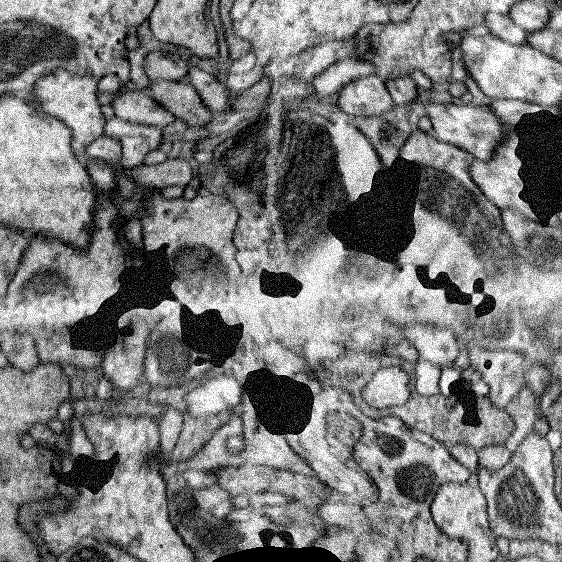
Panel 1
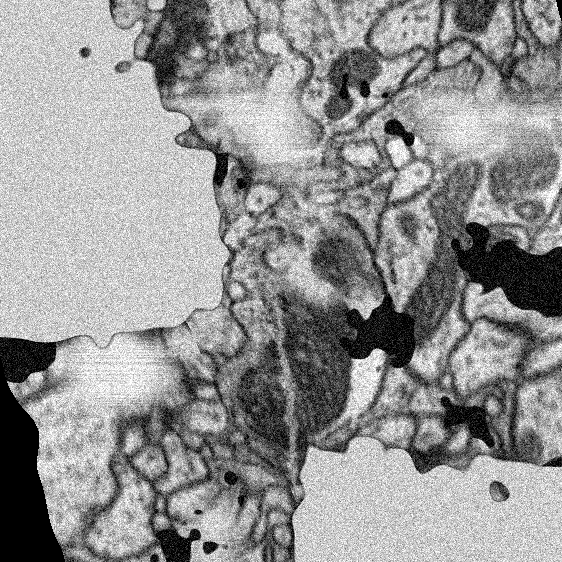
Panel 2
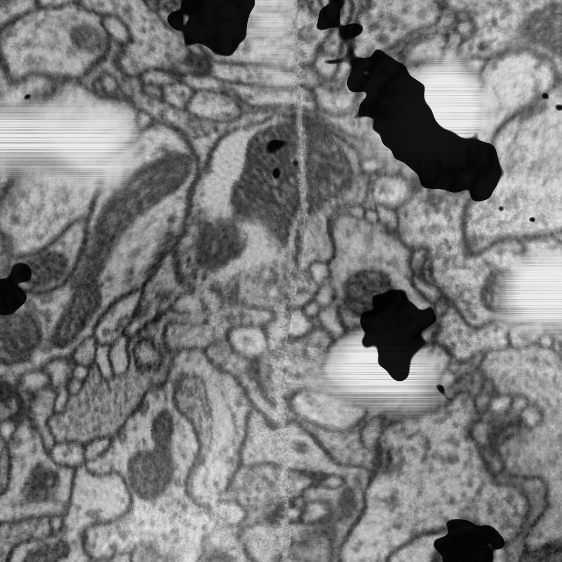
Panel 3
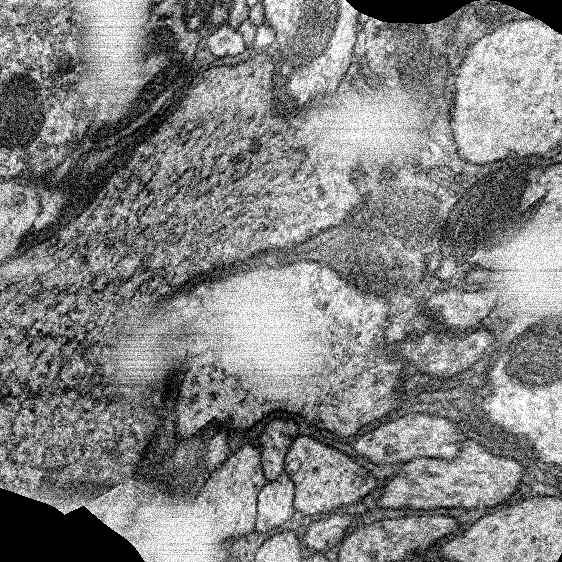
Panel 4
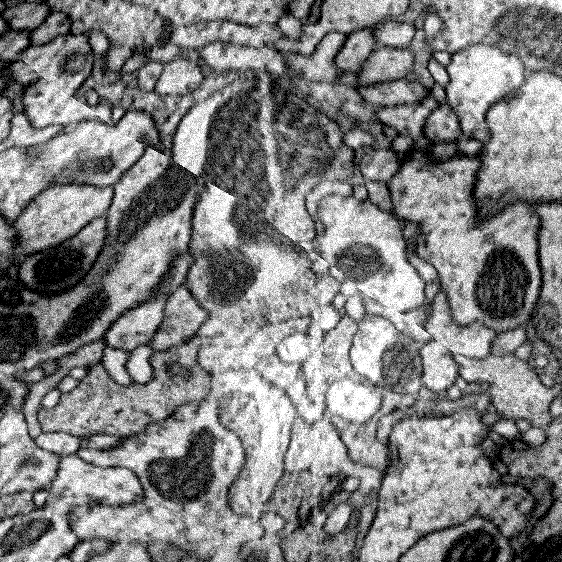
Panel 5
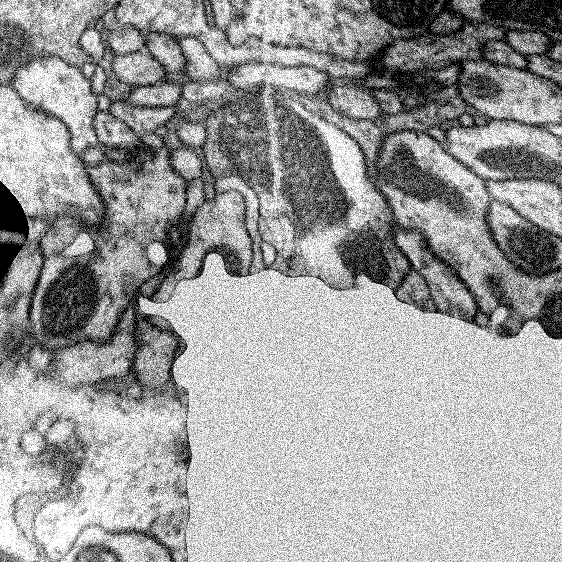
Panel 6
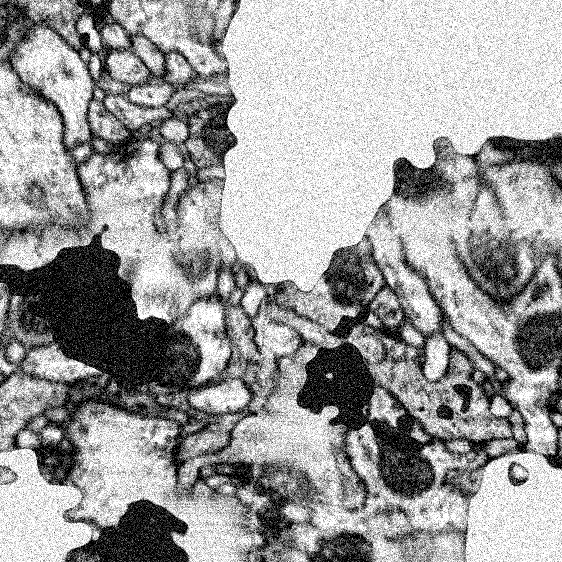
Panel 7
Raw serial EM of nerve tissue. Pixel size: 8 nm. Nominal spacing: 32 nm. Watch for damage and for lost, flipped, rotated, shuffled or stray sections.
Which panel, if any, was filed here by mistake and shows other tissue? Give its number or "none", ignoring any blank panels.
4

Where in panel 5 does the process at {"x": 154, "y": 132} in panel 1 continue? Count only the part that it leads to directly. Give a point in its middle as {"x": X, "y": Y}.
{"x": 409, "y": 121}

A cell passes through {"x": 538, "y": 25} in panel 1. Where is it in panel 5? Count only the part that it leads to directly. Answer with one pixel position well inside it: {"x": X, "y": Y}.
{"x": 21, "y": 17}

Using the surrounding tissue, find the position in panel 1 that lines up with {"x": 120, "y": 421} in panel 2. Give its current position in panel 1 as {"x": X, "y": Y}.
{"x": 88, "y": 184}

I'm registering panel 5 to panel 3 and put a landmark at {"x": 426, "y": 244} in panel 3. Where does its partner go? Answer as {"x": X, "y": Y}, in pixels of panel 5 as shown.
{"x": 426, "y": 215}

